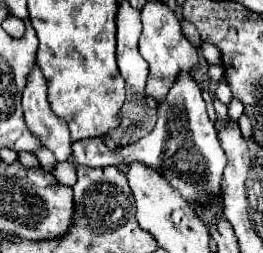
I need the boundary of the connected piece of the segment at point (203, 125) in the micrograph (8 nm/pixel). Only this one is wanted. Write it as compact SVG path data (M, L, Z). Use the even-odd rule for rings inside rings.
M190 73L178 75L168 97L158 105L158 115L160 117L152 133L124 149L110 151L100 137L90 141L74 141L72 143L74 163L84 167L106 167L140 161L158 171L188 203L192 203L194 207L202 205L200 221L206 227L214 227L218 223L216 201L222 195L222 169L226 167L226 155L218 143L214 123L206 115L202 91Z

